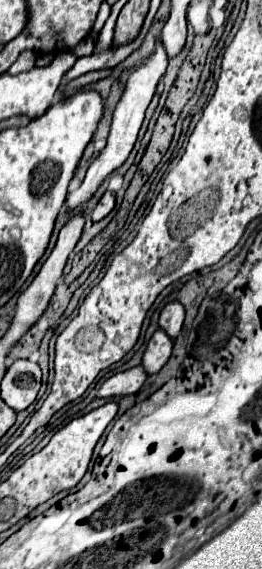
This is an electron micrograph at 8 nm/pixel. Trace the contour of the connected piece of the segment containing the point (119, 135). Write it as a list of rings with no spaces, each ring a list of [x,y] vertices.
[[[158,40],[156,46],[154,46],[154,52],[150,54],[150,58],[148,58],[140,68],[136,68],[136,70],[130,74],[126,86],[124,86],[124,92],[122,92],[122,96],[120,96],[116,108],[114,108],[108,144],[106,144],[106,148],[98,154],[98,158],[90,164],[82,186],[80,186],[76,192],[68,194],[68,198],[66,198],[66,206],[68,206],[68,208],[78,208],[78,206],[86,204],[86,202],[92,198],[92,194],[98,190],[98,186],[102,184],[102,180],[104,180],[108,174],[112,174],[116,168],[120,168],[120,166],[124,164],[124,160],[128,158],[130,150],[134,148],[134,142],[136,142],[136,138],[138,138],[138,132],[140,132],[140,126],[142,126],[142,120],[144,120],[144,112],[146,112],[146,108],[148,108],[148,104],[150,104],[152,96],[154,96],[156,84],[160,82],[160,78],[162,78],[164,72],[166,72],[166,66],[168,66],[168,56],[166,56],[166,50],[164,50],[162,42]]]

